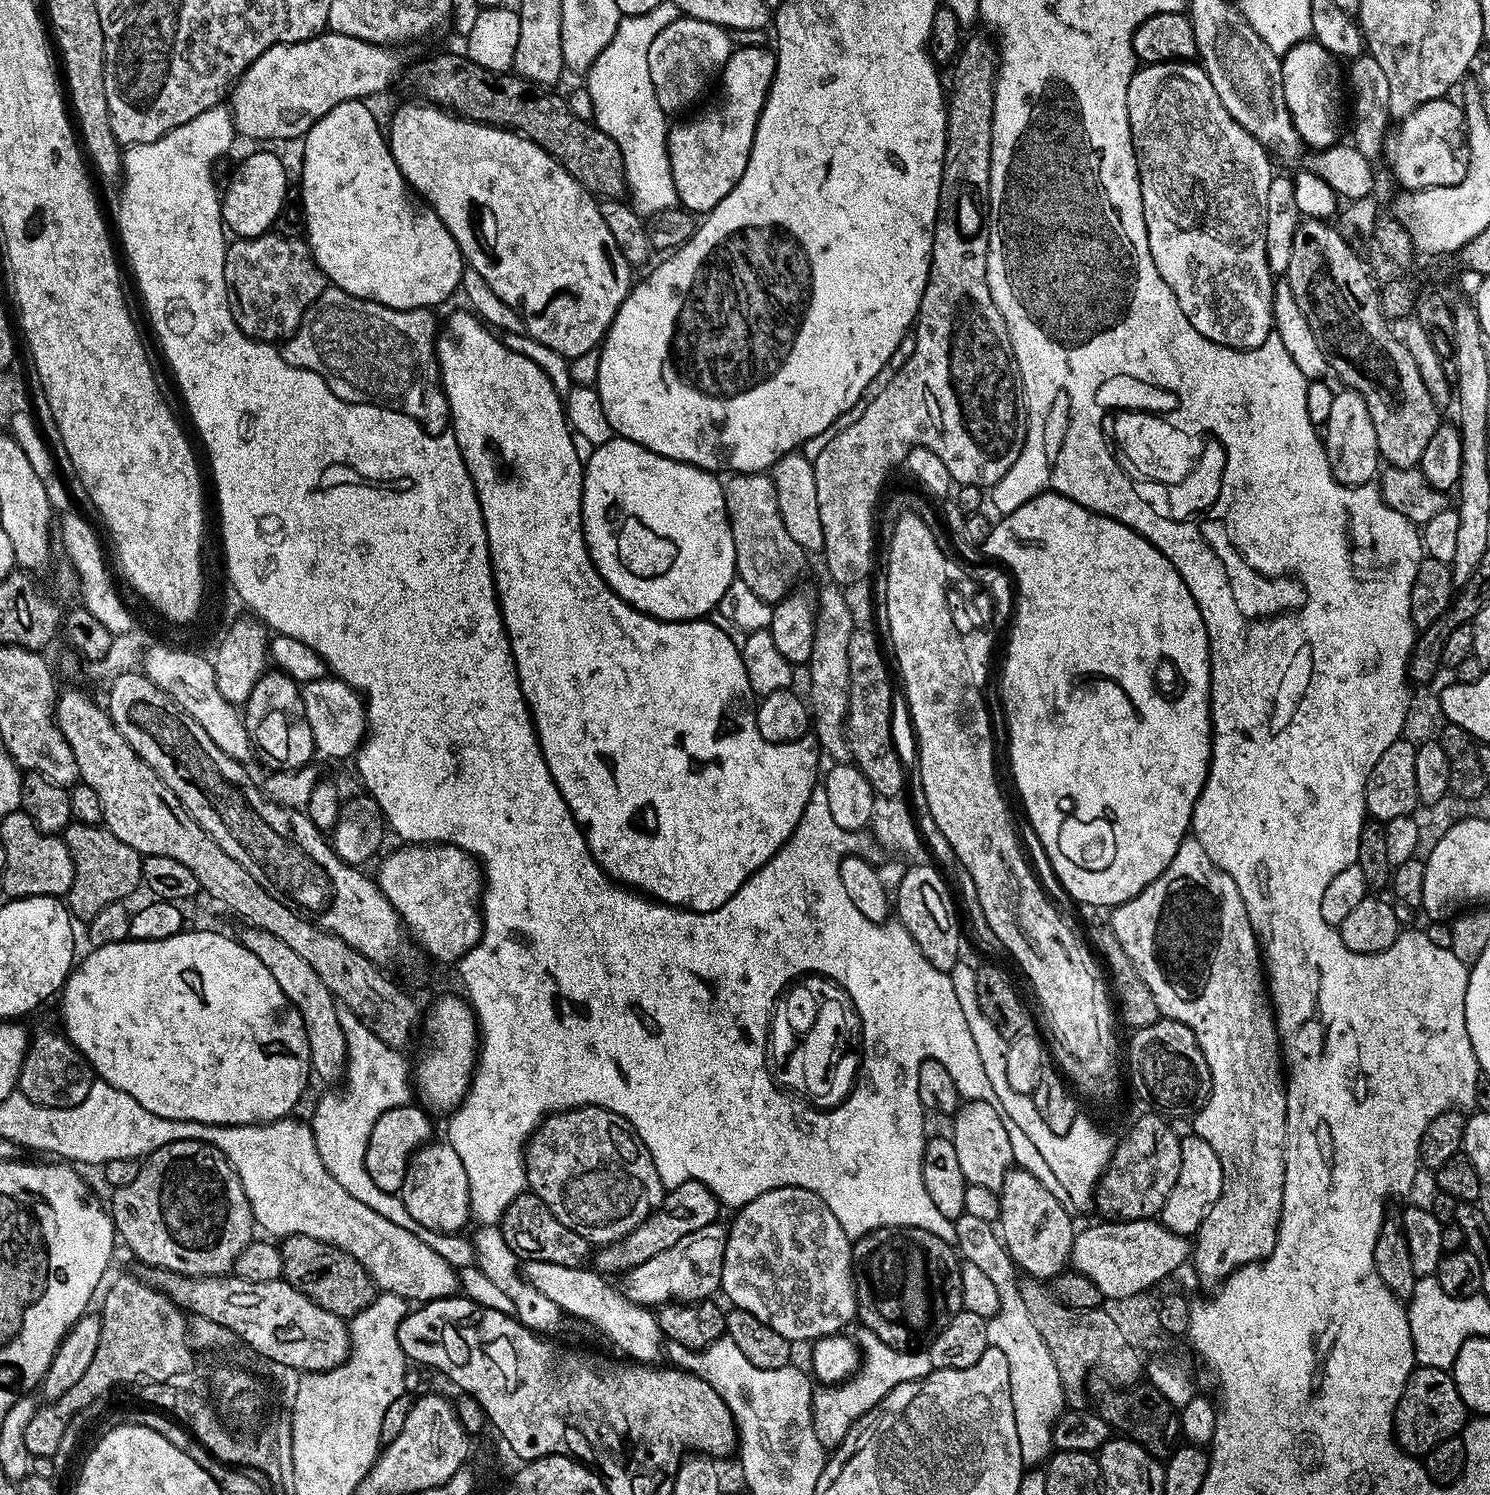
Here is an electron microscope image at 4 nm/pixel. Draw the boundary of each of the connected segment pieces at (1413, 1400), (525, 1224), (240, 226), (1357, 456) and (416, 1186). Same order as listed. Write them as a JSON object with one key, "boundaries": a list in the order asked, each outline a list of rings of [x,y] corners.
{"boundaries":[[[[1417,1366],[1413,1368],[1396,1407],[1394,1439],[1408,1455],[1420,1458],[1444,1439],[1455,1437],[1469,1416],[1451,1371]]],[[[530,1190],[521,1192],[518,1198],[514,1198],[514,1202],[510,1202],[510,1206],[506,1206],[499,1227],[506,1246],[517,1257],[541,1260],[571,1268],[578,1268],[589,1263],[590,1245],[588,1240],[582,1238],[582,1234],[570,1230],[570,1226],[558,1222],[558,1218],[554,1218],[554,1214],[546,1206],[546,1202],[542,1202],[542,1198],[538,1198]]],[[[252,152],[236,168],[236,173],[228,180],[228,189],[223,189],[220,212],[224,216],[224,223],[229,233],[240,238],[263,236],[275,225],[278,214],[283,210],[288,192],[288,172],[284,164],[272,152]]],[[[1340,390],[1331,403],[1330,418],[1322,424],[1322,439],[1334,478],[1340,484],[1368,484],[1377,479],[1382,468],[1382,457],[1378,450],[1378,434],[1374,432],[1374,422],[1370,420],[1370,410],[1360,392]]],[[[428,1142],[416,1149],[408,1162],[408,1169],[398,1193],[415,1221],[430,1230],[459,1233],[464,1223],[469,1223],[470,1186],[462,1160],[447,1142]]]]}

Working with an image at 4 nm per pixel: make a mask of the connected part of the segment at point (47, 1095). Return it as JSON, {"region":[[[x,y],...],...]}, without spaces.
{"region":[[[44,1028],[29,1041],[28,1052],[17,1080],[18,1090],[35,1105],[54,1109],[73,1108],[85,1100],[93,1086],[94,1074],[67,1037],[56,1032]]]}

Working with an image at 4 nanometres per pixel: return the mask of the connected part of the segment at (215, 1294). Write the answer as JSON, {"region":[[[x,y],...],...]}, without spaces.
{"region":[[[145,1267],[142,1279],[166,1294],[185,1313],[201,1316],[232,1330],[242,1342],[260,1355],[283,1365],[296,1367],[301,1374],[329,1372],[337,1368],[350,1351],[345,1317],[322,1310],[318,1302],[306,1298],[289,1280],[246,1282],[240,1276],[183,1276],[166,1268]]]}

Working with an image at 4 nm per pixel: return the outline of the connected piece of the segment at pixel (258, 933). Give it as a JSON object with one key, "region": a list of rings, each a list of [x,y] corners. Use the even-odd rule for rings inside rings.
{"region":[[[251,926],[241,927],[238,939],[270,974],[274,974],[274,982],[282,986],[282,994],[298,1010],[298,1014],[304,1023],[304,1029],[308,1035],[308,1045],[310,1046],[310,1058],[312,1059],[312,1072],[320,1080],[325,1080],[326,1085],[332,1086],[335,1080],[338,1082],[345,1079],[345,1068],[347,1066],[347,1044],[342,1027],[339,1025],[338,1001],[333,996],[331,990],[324,985],[322,978],[310,967],[310,962],[306,962],[299,954],[294,954],[282,938],[274,938],[274,934],[266,934],[266,930]]]}

